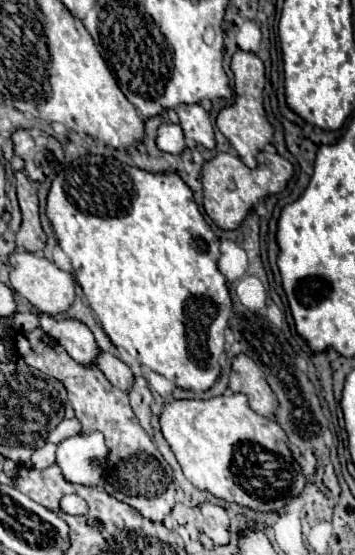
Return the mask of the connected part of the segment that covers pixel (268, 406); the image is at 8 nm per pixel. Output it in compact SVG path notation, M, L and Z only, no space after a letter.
M239 354L233 360L233 368L229 374L229 388L233 392L241 392L249 398L251 408L261 416L273 416L277 410L277 396L271 386L265 382L261 368L245 354Z

